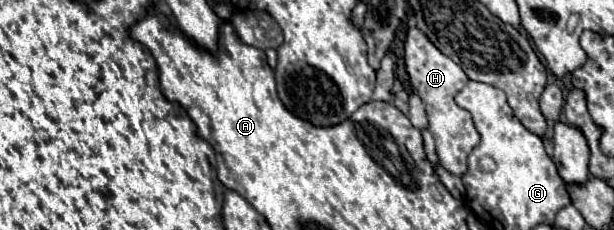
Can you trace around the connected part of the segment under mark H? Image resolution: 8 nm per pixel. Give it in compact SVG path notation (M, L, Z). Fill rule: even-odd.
M411 27L405 41L405 67L409 73L409 81L413 89L425 103L425 111L429 117L429 131L435 137L439 163L453 175L463 175L467 171L467 151L471 151L479 143L479 133L473 125L471 113L457 107L455 95L467 85L465 71L447 55L443 55L421 29Z

